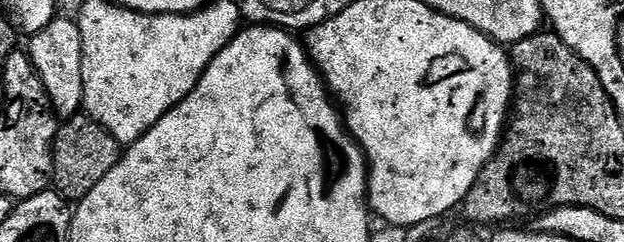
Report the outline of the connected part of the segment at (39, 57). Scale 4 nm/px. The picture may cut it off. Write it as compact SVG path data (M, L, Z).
M55 17L48 26L40 29L40 33L29 36L28 54L40 81L44 81L44 89L48 89L48 97L54 106L54 113L59 120L71 119L83 110L84 73L82 72L82 50L84 41L80 37L80 29L73 18Z

